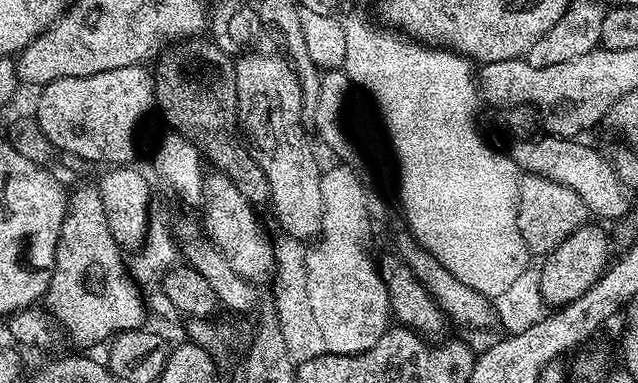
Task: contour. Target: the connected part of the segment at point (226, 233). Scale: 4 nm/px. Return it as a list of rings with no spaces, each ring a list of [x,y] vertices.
[[[223,175],[214,177],[216,178],[213,181],[211,178],[206,185],[206,198],[208,197],[208,207],[206,209],[208,215],[207,236],[208,233],[212,236],[209,237],[211,244],[219,249],[222,256],[226,259],[226,263],[230,263],[230,267],[234,267],[234,271],[238,271],[238,275],[242,275],[246,280],[253,283],[260,283],[264,276],[267,278],[276,268],[274,241],[268,238],[268,233],[264,230],[263,223],[256,218],[256,213],[258,213],[257,206],[252,205],[228,177]]]

